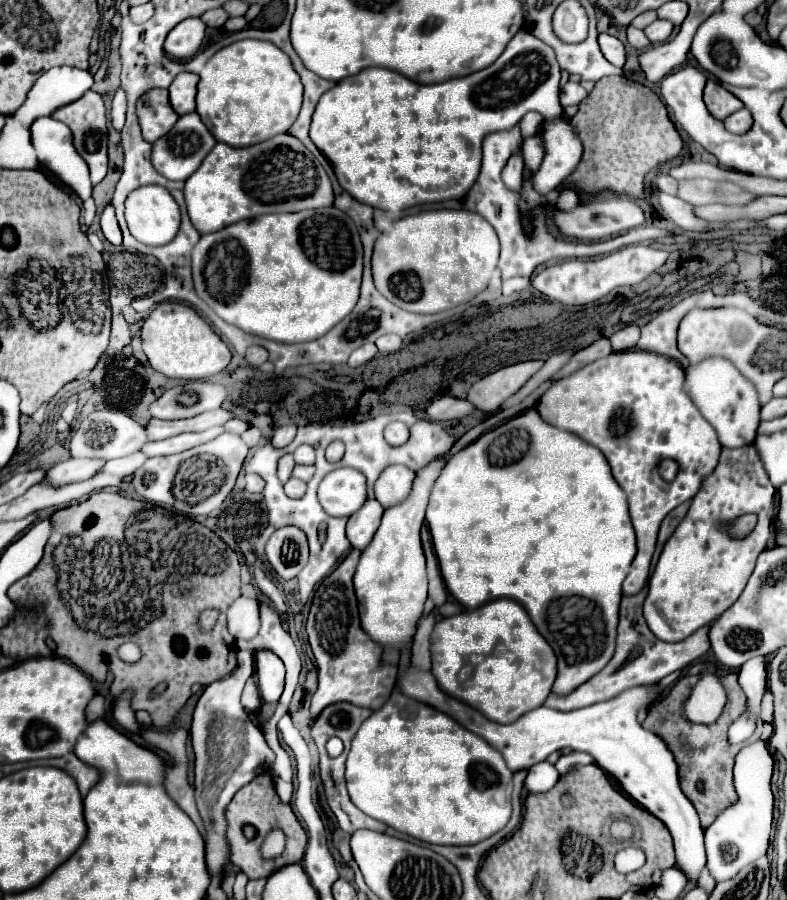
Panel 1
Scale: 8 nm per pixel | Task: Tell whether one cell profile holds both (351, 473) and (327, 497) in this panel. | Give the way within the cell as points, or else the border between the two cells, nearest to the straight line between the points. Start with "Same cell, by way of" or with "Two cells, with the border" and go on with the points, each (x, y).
Same cell, by way of (337, 494)

